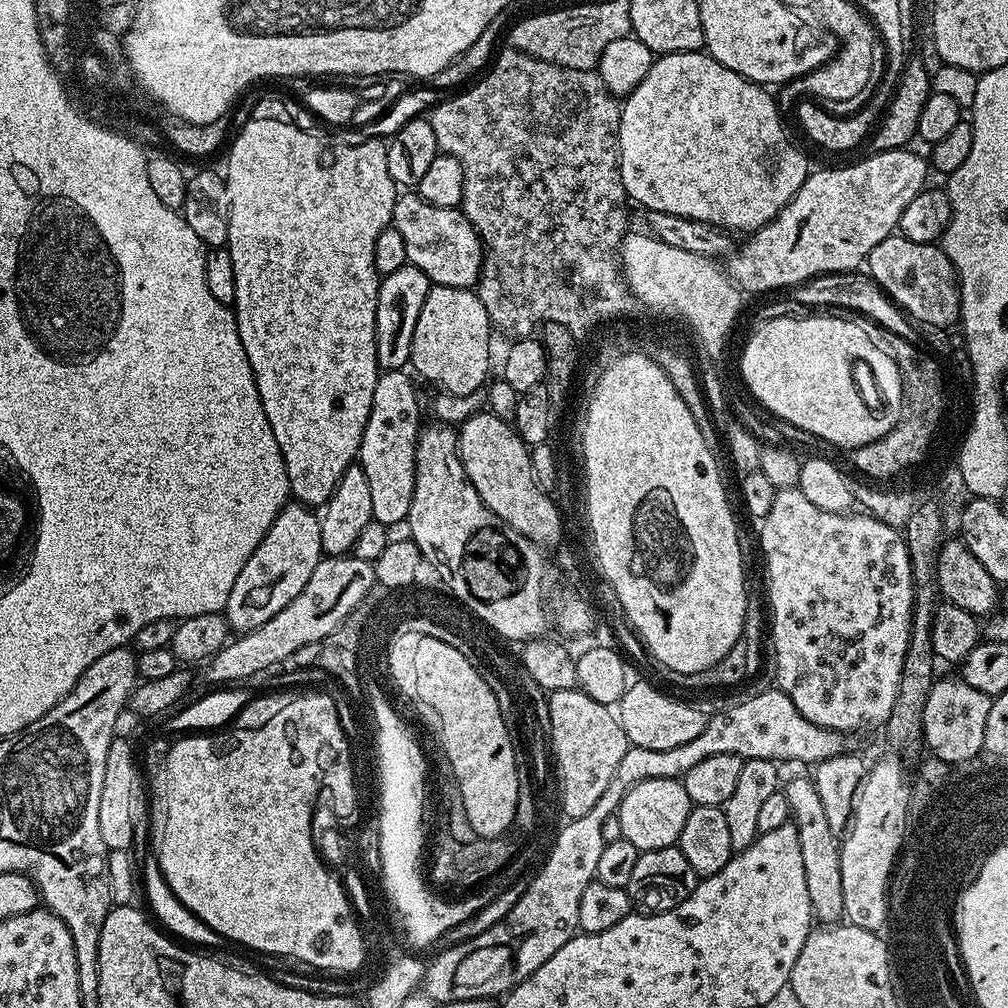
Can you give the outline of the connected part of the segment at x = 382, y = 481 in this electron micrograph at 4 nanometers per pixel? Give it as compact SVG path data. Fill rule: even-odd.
M404 370L381 371L378 382L374 386L374 402L370 410L370 418L366 422L366 430L362 434L358 463L366 474L366 482L370 482L370 506L372 519L390 525L407 520L410 502L414 498L414 480L416 478L416 443L422 431L420 424L420 400L416 397L416 388L412 385L413 377Z

